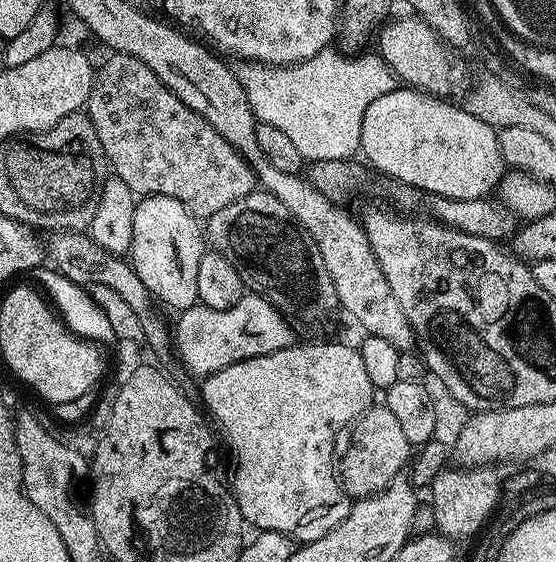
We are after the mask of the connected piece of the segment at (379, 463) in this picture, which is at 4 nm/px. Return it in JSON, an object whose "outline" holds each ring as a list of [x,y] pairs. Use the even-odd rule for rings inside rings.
{"outline":[[[375,403],[370,409],[353,422],[354,434],[346,445],[346,450],[341,450],[340,460],[336,465],[336,473],[340,478],[342,490],[352,499],[372,497],[381,489],[386,489],[391,483],[399,480],[398,473],[407,468],[412,460],[412,446],[400,428],[396,415],[386,409],[385,404]]]}

